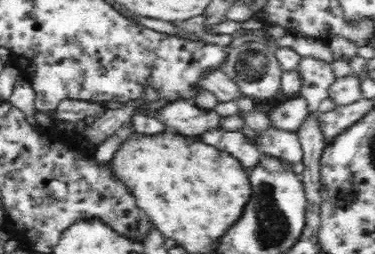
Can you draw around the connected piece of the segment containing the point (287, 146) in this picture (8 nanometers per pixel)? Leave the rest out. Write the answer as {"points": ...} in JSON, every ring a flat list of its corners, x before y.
{"points":[[273,126,265,127,263,131,257,131,257,143,255,148,261,153,273,157,282,157,292,164,302,161,302,149,296,132,277,129]]}

